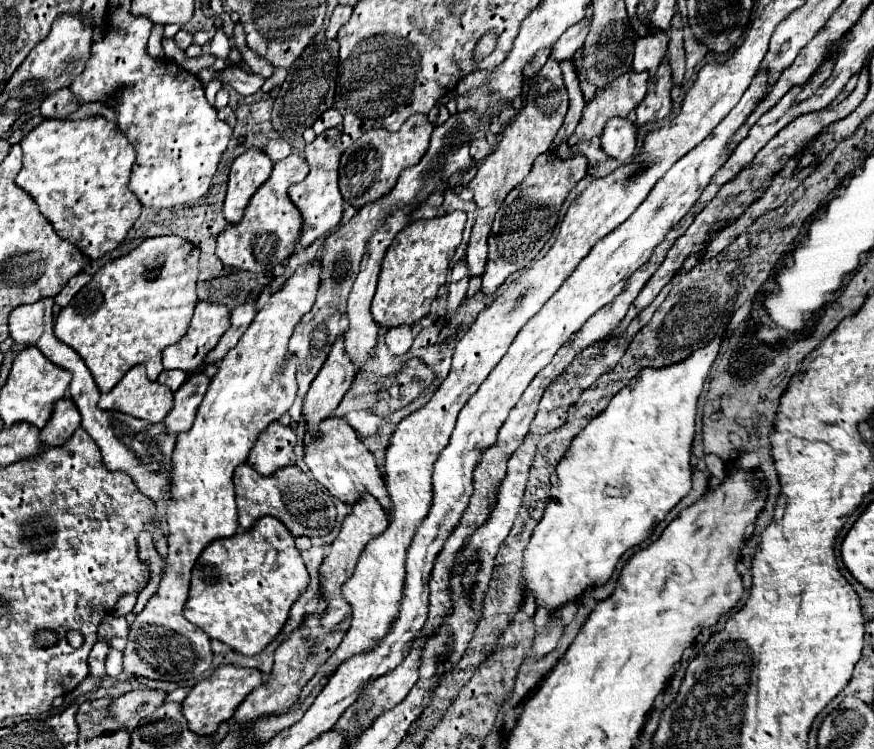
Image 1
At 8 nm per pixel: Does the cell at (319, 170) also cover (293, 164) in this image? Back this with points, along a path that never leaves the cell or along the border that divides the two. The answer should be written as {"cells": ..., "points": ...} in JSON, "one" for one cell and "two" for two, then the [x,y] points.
{"cells":"two","points":[[302,222],[300,212],[292,203],[290,197],[288,197],[288,189],[293,184],[306,179],[310,172],[308,162],[302,154]]}

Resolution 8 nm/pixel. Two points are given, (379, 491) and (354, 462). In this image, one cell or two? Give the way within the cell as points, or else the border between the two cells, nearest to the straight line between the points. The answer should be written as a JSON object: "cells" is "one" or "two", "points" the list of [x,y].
{"cells":"one","points":[[366,477]]}

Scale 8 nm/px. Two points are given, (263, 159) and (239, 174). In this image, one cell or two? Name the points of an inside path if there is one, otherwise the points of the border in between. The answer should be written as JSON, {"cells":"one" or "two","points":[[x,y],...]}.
{"cells":"one","points":[[252,163],[245,169]]}

